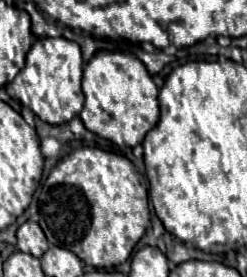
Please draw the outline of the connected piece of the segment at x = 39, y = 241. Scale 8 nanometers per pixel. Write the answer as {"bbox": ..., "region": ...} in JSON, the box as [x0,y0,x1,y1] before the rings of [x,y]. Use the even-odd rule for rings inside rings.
{"bbox":[17,221,49,257],"region":[[[25,221],[17,229],[17,249],[23,253],[31,253],[35,257],[41,257],[47,251],[49,243],[45,233],[35,221]]]}

